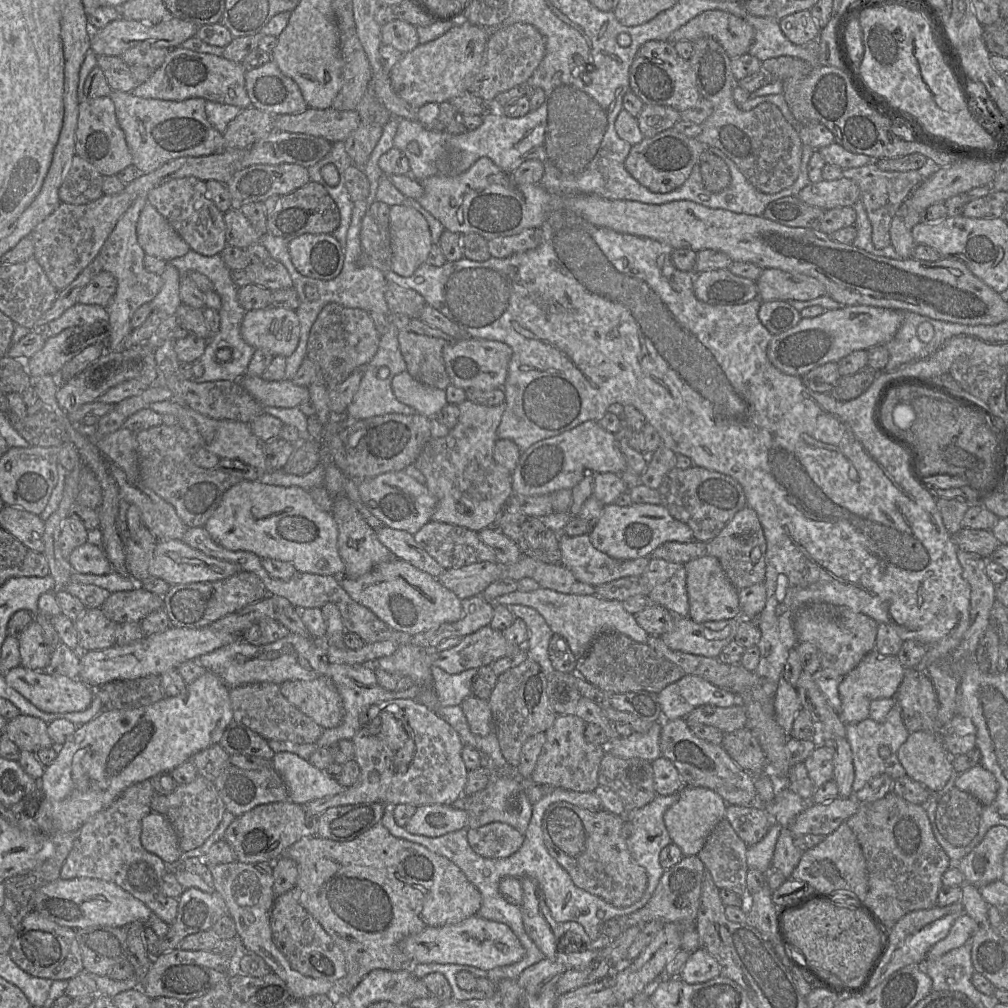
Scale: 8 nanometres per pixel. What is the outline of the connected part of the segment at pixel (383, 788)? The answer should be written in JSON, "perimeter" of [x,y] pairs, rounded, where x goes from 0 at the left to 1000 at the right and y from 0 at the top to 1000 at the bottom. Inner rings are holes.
{"perimeter":[[[391,693],[367,700],[358,712],[358,721],[349,733],[351,753],[357,762],[354,775],[336,788],[311,794],[302,800],[311,810],[327,802],[357,797],[379,797],[383,800],[406,798],[448,799],[457,790],[463,776],[464,763],[458,753],[459,735],[453,725],[432,705],[410,693]]]}

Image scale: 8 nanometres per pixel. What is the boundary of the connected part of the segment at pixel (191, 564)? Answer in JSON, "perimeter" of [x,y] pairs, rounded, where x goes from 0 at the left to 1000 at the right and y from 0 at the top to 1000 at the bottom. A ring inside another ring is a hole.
{"perimeter":[[[158,536],[148,561],[148,569],[167,579],[188,579],[193,577],[211,577],[229,572],[239,566],[236,560],[221,557],[192,545],[181,536]]]}

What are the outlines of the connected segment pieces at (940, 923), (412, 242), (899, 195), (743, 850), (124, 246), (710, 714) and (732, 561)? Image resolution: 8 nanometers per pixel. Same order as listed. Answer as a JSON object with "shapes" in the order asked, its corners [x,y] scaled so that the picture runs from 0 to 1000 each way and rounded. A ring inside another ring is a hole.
{"shapes":[[[[948,895],[938,900],[928,899],[924,902],[906,904],[897,908],[885,921],[879,918],[879,943],[863,972],[862,982],[898,958],[914,957],[922,942],[940,928],[947,913],[956,906],[954,897]]],[[[403,203],[387,205],[389,269],[407,275],[423,260],[429,246],[429,235],[422,215]]],[[[868,161],[857,165],[837,168],[835,176],[847,180],[853,188],[855,198],[861,217],[865,224],[865,240],[871,247],[876,247],[884,242],[882,233],[885,216],[892,211],[895,201],[903,194],[905,189],[915,181],[911,169],[898,171],[876,170]]],[[[718,811],[704,826],[691,849],[713,882],[723,882],[741,889],[742,840]]],[[[139,194],[129,203],[117,218],[98,250],[101,268],[110,271],[116,278],[115,290],[105,304],[109,322],[109,332],[105,339],[106,347],[112,349],[123,347],[123,336],[132,327],[130,316],[134,309],[142,302],[149,301],[158,291],[162,282],[160,273],[147,270],[144,267],[142,258],[145,252],[136,237],[136,221],[139,211],[146,201],[146,194]]],[[[735,697],[724,701],[696,699],[689,702],[680,713],[683,718],[696,717],[708,720],[717,727],[726,726],[742,720],[742,711]]],[[[740,502],[732,507],[715,528],[700,540],[701,549],[713,556],[731,585],[759,575],[761,539],[752,511],[745,503]]]]}

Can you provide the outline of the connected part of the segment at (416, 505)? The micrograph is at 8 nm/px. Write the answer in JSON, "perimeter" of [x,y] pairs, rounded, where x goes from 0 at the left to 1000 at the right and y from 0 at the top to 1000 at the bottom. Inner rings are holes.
{"perimeter":[[[402,467],[385,468],[360,475],[355,478],[354,483],[358,497],[380,522],[401,526],[409,531],[428,517],[433,505],[434,496],[426,489],[424,483]]]}

